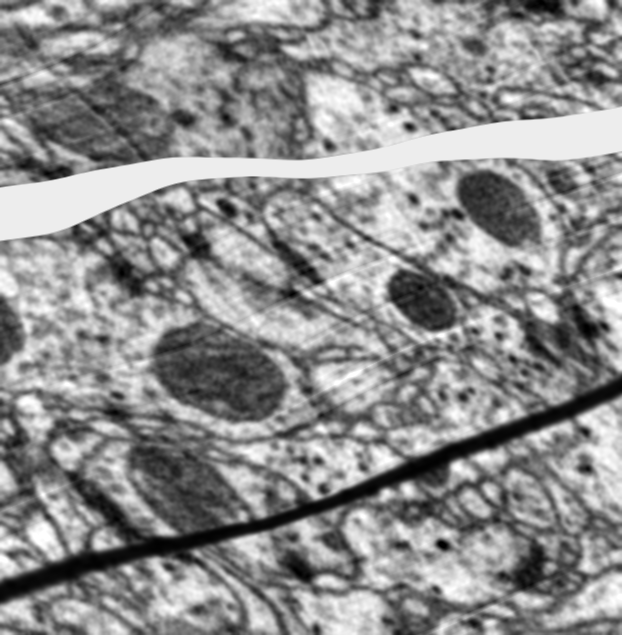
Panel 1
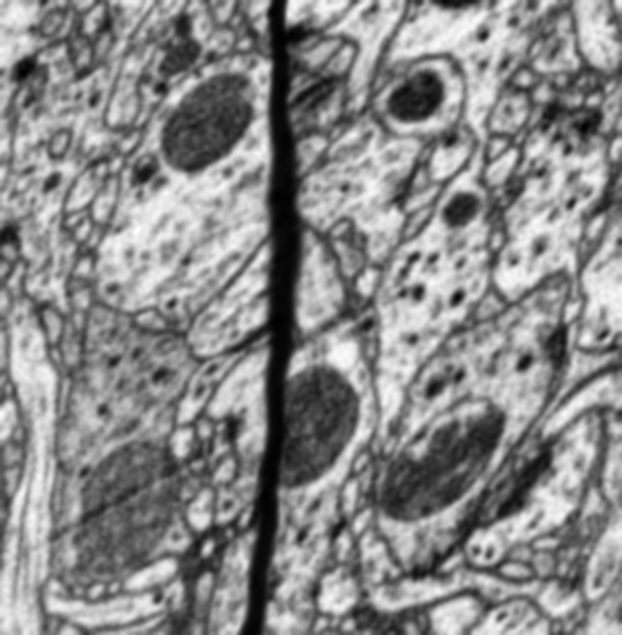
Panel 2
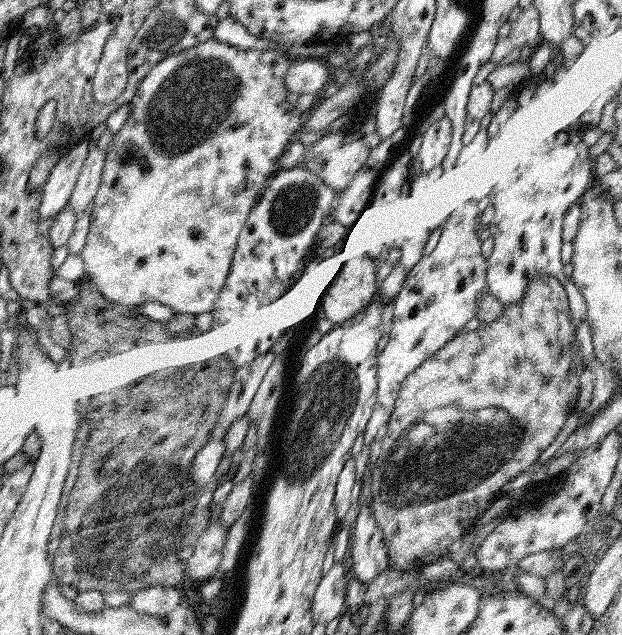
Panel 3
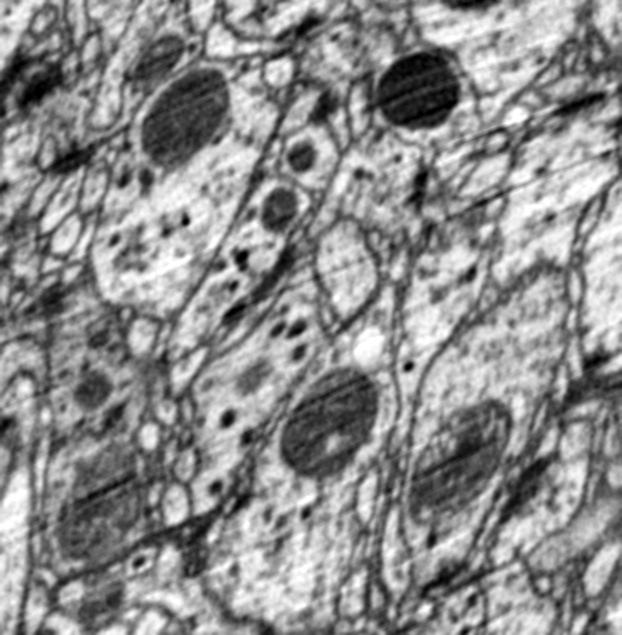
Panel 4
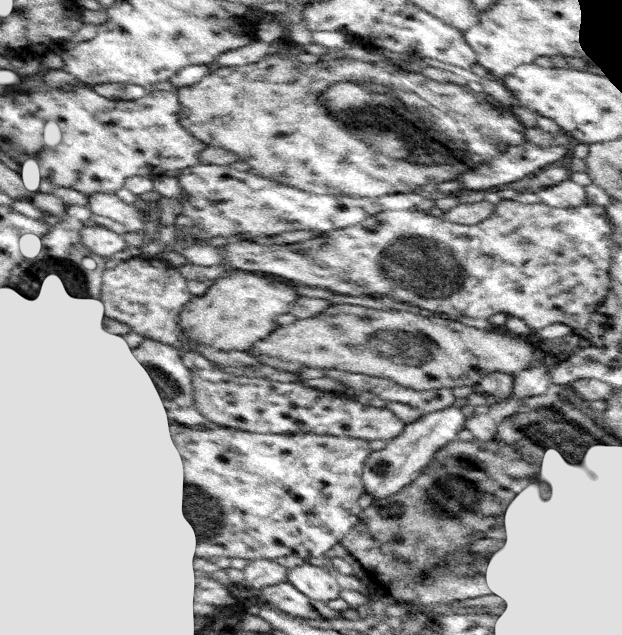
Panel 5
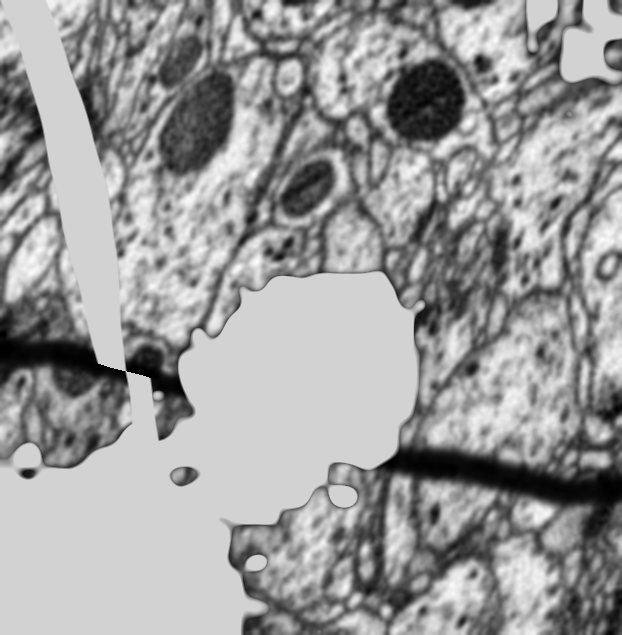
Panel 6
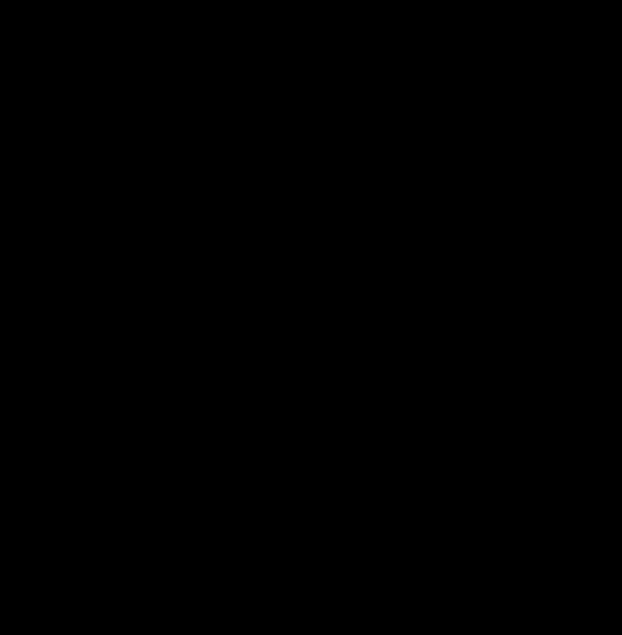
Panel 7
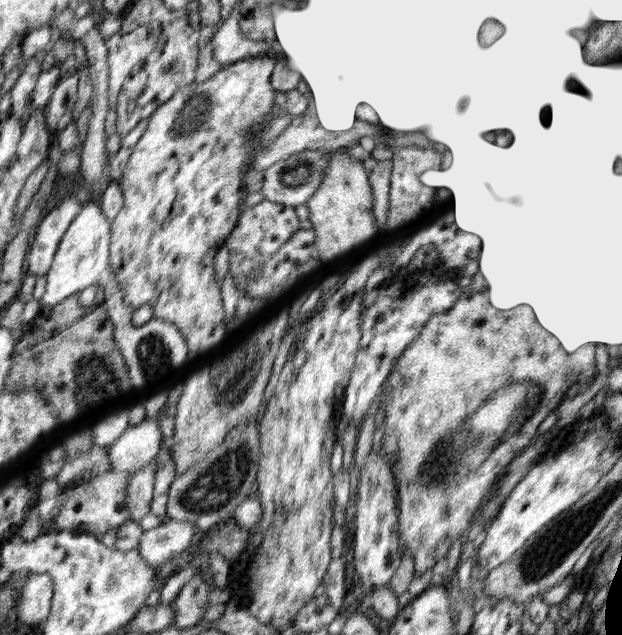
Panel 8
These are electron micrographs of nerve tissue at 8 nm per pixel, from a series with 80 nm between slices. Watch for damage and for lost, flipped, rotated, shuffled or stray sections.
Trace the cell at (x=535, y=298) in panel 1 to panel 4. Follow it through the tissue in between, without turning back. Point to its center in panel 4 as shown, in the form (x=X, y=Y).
(x=280, y=71)

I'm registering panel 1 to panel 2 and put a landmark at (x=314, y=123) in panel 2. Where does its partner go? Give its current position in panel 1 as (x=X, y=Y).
(x=511, y=358)

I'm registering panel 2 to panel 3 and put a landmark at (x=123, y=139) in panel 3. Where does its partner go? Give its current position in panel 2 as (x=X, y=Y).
(x=137, y=158)

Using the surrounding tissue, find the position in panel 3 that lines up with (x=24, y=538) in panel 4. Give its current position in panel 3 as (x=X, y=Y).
(x=38, y=547)

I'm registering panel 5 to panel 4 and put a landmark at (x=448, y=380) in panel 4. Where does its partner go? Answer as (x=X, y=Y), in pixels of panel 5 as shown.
(x=325, y=165)

